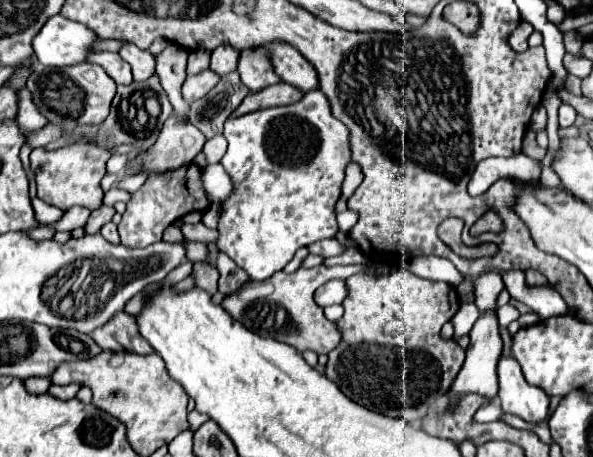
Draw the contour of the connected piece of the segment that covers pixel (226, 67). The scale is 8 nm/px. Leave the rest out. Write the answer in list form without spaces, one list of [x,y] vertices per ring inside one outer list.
[[[229,44],[217,46],[211,52],[211,70],[221,74],[221,76],[237,70],[237,62],[239,62],[239,50],[231,48]]]

